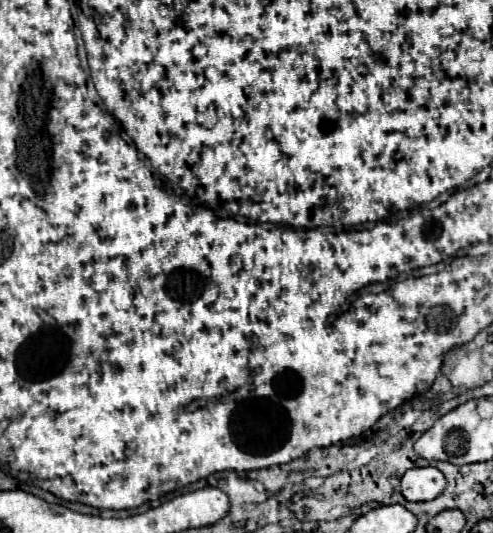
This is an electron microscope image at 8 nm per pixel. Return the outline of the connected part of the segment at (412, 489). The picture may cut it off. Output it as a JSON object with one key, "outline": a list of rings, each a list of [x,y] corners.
{"outline":[[[411,468],[401,478],[401,494],[409,502],[427,502],[437,498],[447,486],[445,476],[433,468]]]}

